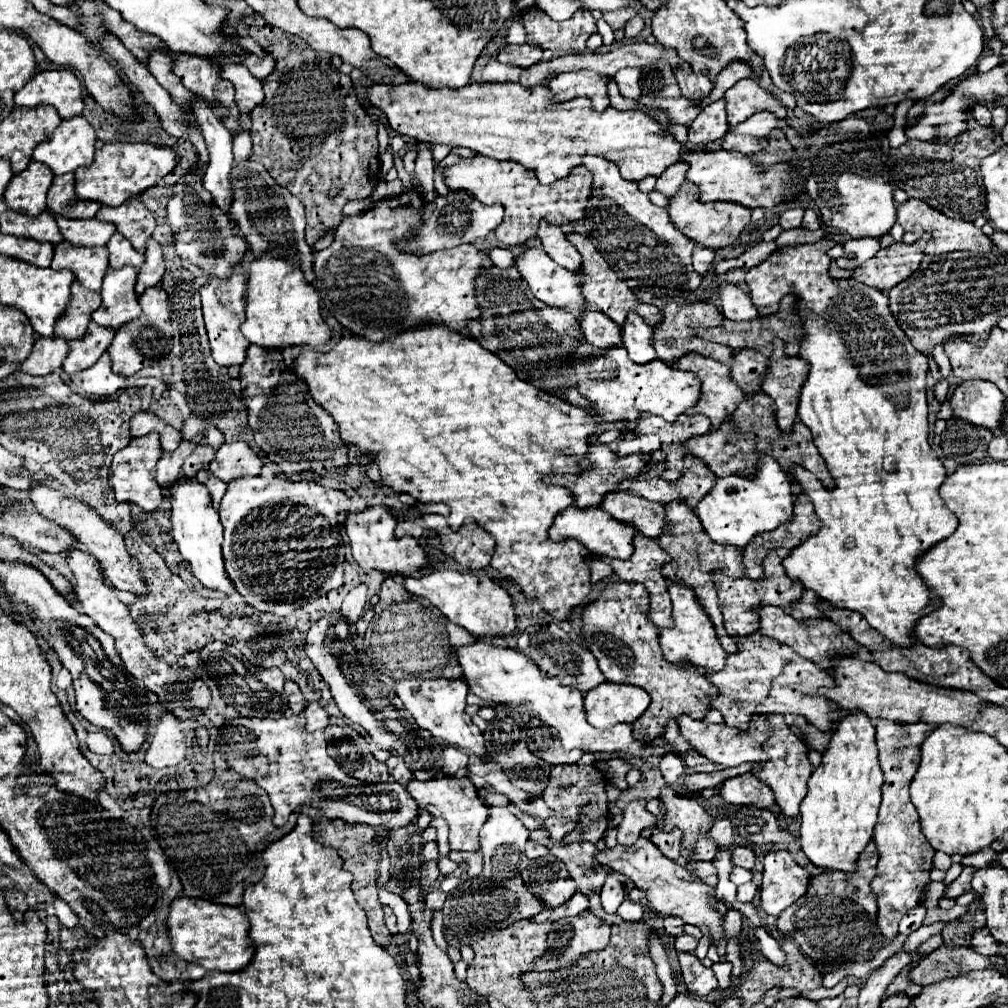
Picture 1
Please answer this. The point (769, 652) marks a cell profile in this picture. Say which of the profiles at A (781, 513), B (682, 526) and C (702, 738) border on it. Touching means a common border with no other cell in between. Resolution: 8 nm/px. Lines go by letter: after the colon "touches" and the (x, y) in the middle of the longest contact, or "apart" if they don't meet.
A: apart
B: touches (737, 647)
C: touches (748, 722)

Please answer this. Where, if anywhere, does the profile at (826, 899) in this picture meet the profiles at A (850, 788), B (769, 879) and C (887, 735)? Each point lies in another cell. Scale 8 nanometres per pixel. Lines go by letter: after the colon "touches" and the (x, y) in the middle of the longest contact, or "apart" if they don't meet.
A: touches (854, 864)
B: touches (797, 899)
C: touches (876, 894)

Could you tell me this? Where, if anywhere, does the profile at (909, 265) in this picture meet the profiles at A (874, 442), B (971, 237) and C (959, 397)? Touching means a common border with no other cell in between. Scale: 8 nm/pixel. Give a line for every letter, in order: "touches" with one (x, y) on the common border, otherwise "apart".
A: touches (870, 285)
B: touches (910, 243)
C: apart

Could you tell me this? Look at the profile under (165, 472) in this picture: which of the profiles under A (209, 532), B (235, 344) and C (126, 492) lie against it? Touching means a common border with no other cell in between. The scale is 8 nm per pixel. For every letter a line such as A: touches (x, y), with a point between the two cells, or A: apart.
A: touches (173, 484)
B: apart
C: touches (155, 476)

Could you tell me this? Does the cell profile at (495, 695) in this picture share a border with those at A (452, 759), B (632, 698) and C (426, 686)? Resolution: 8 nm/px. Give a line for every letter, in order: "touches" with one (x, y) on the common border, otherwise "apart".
A: apart
B: touches (593, 725)
C: touches (466, 683)

